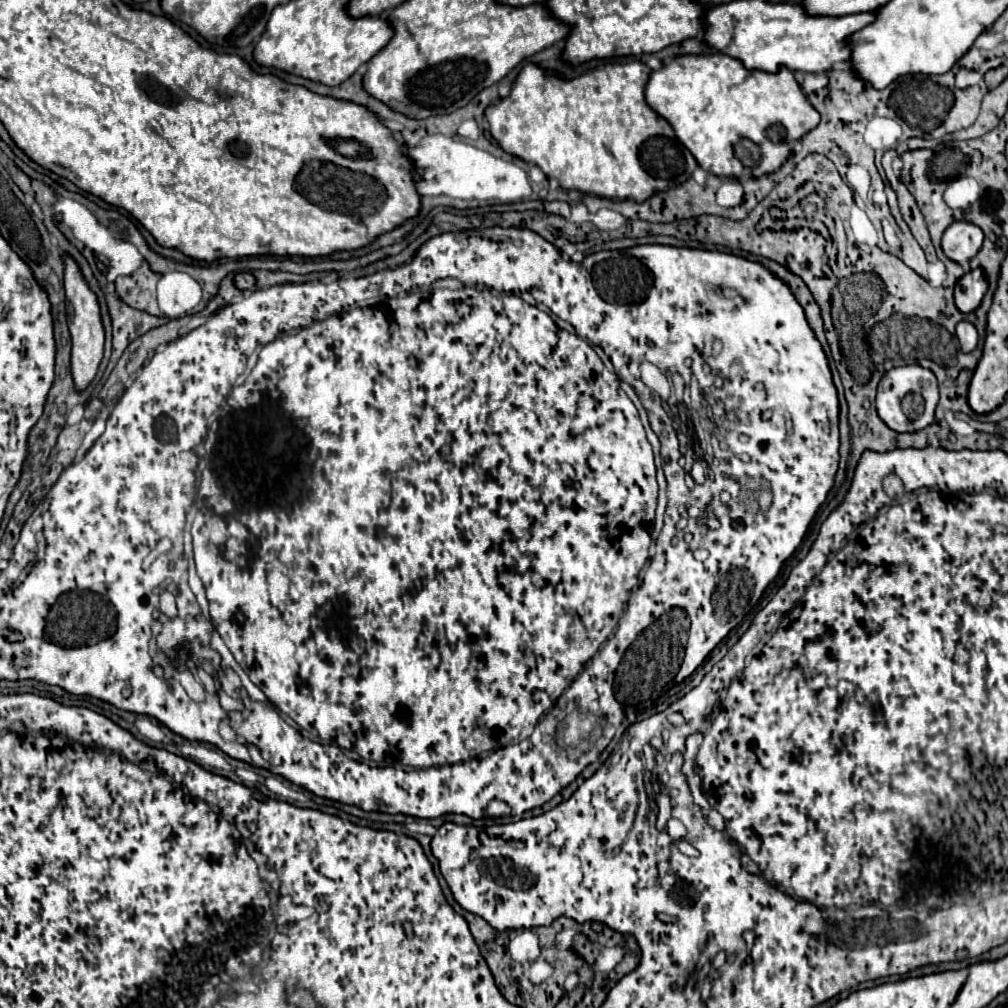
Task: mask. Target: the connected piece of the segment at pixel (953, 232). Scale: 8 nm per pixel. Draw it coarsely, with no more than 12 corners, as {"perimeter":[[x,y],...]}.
{"perimeter":[[953,222],[943,252],[967,264],[981,248],[983,232],[971,222]]}

